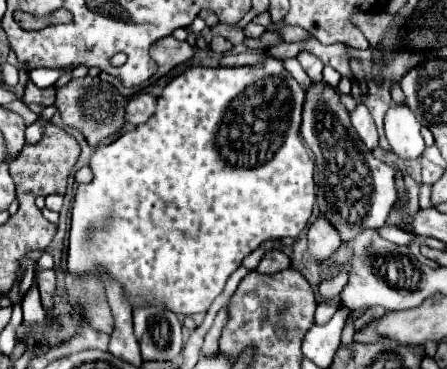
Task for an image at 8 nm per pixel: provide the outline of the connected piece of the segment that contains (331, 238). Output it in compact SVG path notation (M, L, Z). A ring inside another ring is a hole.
M318 217L310 229L308 229L308 251L314 259L324 261L328 259L338 247L340 247L342 239L338 237L338 231L334 231L334 227L330 227L330 223L326 221L326 217Z

